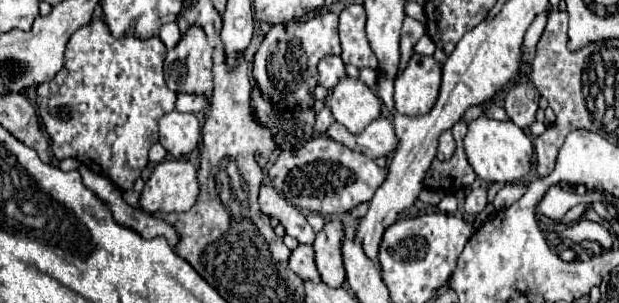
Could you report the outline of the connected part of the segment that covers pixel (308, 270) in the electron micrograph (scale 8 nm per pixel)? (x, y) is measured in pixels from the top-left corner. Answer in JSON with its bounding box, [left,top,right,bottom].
[289,246,321,284]

